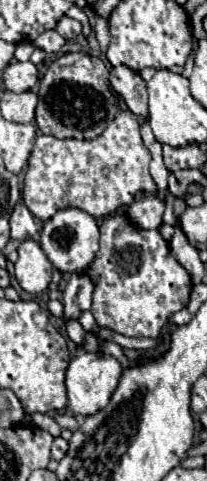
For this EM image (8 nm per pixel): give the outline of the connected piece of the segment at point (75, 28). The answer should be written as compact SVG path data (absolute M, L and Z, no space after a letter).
M64 16L64 18L56 24L56 32L58 32L60 36L64 36L66 40L72 40L72 38L76 38L76 36L82 32L82 24L80 24L78 20L72 20L72 18Z

